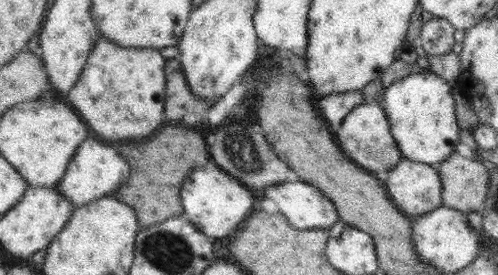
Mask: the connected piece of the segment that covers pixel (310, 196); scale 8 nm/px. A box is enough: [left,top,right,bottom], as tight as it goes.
[258,179,340,229]

